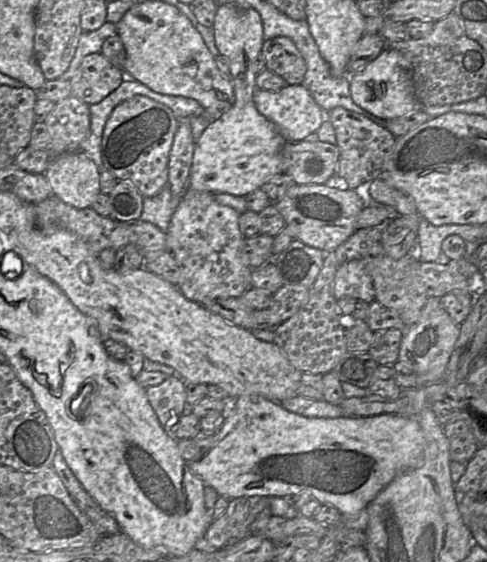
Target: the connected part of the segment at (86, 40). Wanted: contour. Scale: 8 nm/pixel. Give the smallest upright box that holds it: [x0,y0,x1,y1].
[58,22,117,80]

